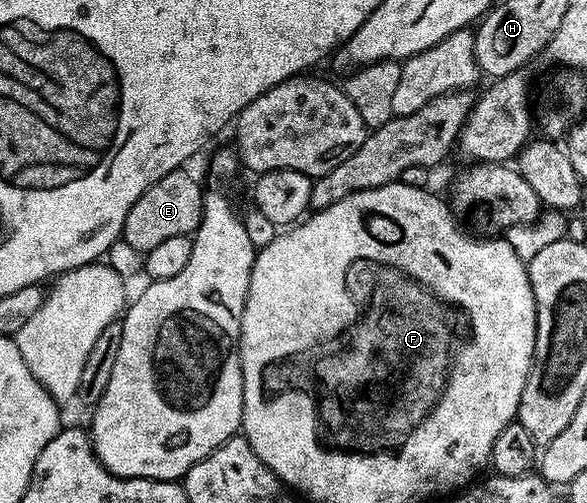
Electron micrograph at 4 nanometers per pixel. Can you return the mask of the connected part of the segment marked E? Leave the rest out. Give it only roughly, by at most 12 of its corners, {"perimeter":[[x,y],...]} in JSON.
{"perimeter":[[185,167],[128,210],[121,234],[139,254],[190,236],[204,188]]}

